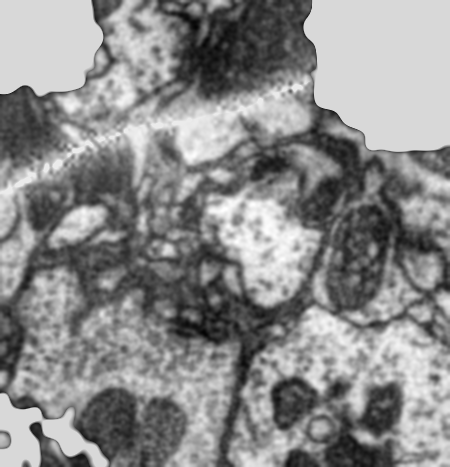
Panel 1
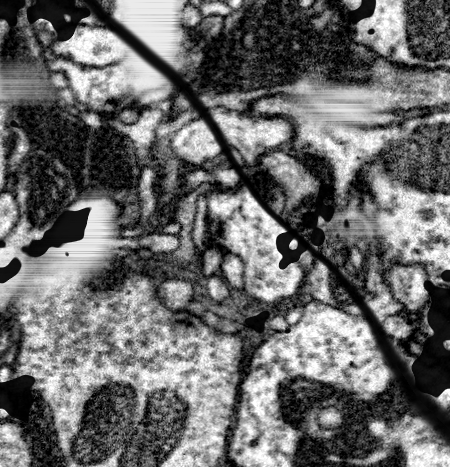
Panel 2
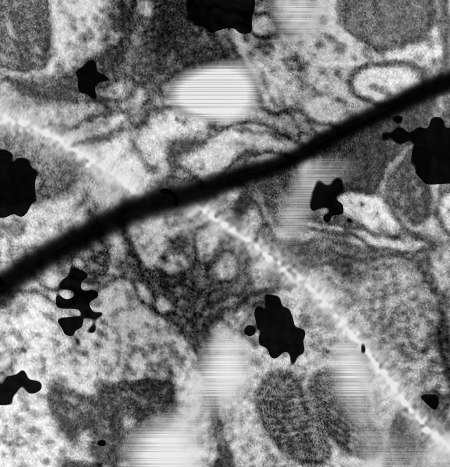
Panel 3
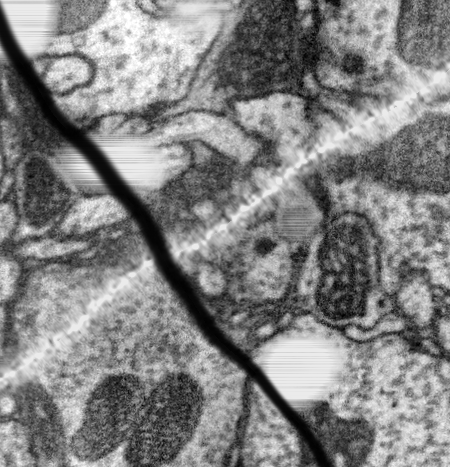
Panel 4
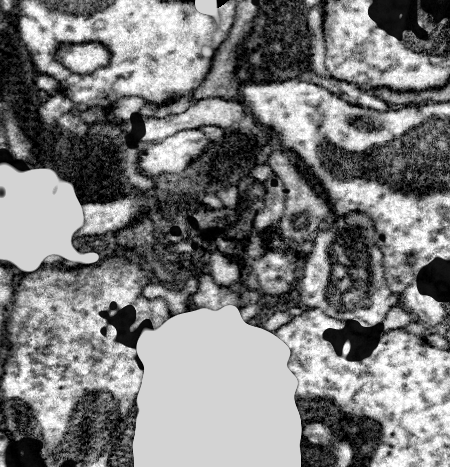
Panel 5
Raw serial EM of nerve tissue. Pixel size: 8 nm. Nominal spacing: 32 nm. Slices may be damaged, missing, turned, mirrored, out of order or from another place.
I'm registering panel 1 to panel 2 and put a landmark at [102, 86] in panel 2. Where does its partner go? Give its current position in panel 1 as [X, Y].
[84, 98]

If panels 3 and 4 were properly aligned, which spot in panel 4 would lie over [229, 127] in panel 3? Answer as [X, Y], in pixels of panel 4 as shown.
[219, 114]

